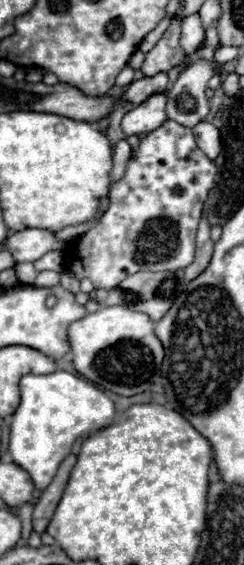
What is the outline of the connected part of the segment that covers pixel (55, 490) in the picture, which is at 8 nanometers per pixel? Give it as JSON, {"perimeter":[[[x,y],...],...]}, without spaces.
{"perimeter":[[[68,455],[62,461],[62,465],[60,465],[58,473],[54,475],[52,483],[42,491],[38,503],[34,505],[34,531],[36,533],[44,533],[46,531],[46,527],[48,527],[52,515],[54,515],[54,509],[56,509],[60,497],[62,497],[62,491],[64,491],[64,487],[68,483],[68,477],[70,477],[70,471],[72,471],[74,463],[76,463],[74,455]]]}

